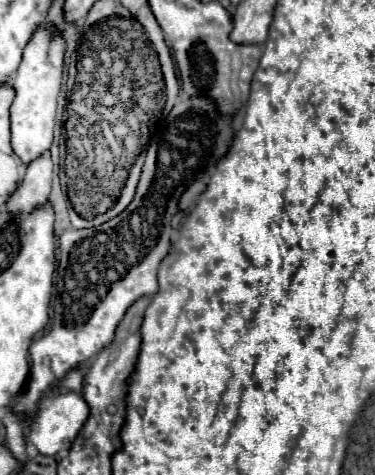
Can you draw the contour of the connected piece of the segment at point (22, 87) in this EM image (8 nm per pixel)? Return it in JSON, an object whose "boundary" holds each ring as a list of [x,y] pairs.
{"boundary":[[[38,28],[28,42],[18,72],[12,80],[16,90],[16,98],[10,106],[10,122],[12,122],[12,150],[24,162],[36,160],[46,152],[52,144],[52,130],[54,130],[54,116],[56,116],[56,98],[60,92],[60,78],[62,78],[62,60],[64,60],[64,40],[48,30]]]}

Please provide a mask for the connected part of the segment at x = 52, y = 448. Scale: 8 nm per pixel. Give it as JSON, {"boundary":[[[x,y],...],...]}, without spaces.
{"boundary":[[[60,392],[54,396],[48,396],[42,400],[34,420],[30,422],[30,428],[26,430],[26,440],[38,448],[40,454],[54,456],[58,452],[66,452],[74,438],[78,436],[84,420],[88,418],[88,406],[82,398],[82,394],[74,392]]]}

